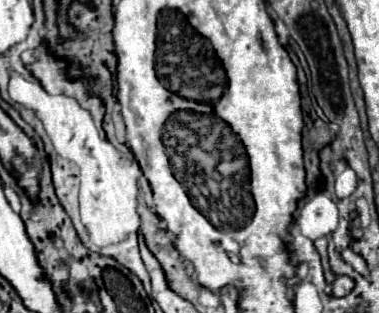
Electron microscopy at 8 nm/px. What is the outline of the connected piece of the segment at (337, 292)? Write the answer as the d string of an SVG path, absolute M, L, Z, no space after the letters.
M343 275L337 277L337 279L333 281L333 295L335 295L335 297L345 297L345 295L353 289L353 285L355 285L355 283L353 283L351 277L347 277L347 275L345 275L345 277L343 277Z

